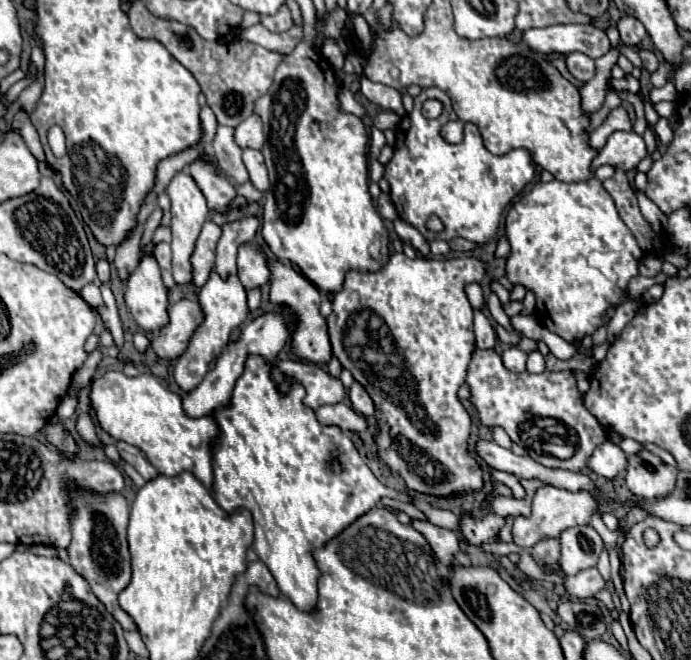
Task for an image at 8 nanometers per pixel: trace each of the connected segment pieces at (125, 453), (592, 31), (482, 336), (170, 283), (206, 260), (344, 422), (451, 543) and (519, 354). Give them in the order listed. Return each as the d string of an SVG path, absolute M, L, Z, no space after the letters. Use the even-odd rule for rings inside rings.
M116 441L116 449L118 449L118 453L120 453L120 457L126 461L126 463L130 463L132 467L136 467L136 471L146 479L146 481L150 481L150 479L154 479L156 475L158 475L158 471L148 463L148 459L140 453L140 449L136 449L134 445L128 445L128 443L124 443L124 441Z
M570 23L550 25L542 29L524 31L524 41L530 49L542 53L572 53L580 51L592 59L602 57L610 49L610 39L604 29L594 23Z
M476 311L476 347L478 349L492 349L496 345L496 333L490 323L478 323L478 311ZM482 325L482 327L480 327Z
M158 243L156 249L154 249L154 257L156 257L156 261L158 261L160 269L162 269L164 285L166 285L168 289L174 289L176 283L174 283L174 279L172 279L172 263L170 263L172 253L170 253L170 245L168 245L168 243Z
M208 219L202 227L198 241L196 241L196 247L194 247L192 257L190 257L192 277L194 277L196 287L202 287L208 281L208 275L210 275L212 265L214 265L214 249L218 243L218 233L220 233L218 225Z
M346 403L322 405L316 413L318 413L318 421L326 425L338 425L344 431L366 431L368 429L366 417L362 417L358 411L354 411Z
M412 521L412 525L428 539L430 547L434 549L436 557L452 569L454 565L454 557L456 553L460 551L460 545L458 545L458 537L454 531L448 531L448 529L442 529L442 527L436 527L432 525L430 521Z
M512 345L502 353L502 361L510 371L526 371L526 357L528 353L522 351L520 347Z

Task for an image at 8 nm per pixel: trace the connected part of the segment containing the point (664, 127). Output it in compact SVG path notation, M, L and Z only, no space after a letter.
M660 117L654 129L656 129L656 135L660 137L660 141L662 141L664 145L668 145L668 141L670 141L670 137L672 137L672 129L670 129L670 125L668 125L668 119Z

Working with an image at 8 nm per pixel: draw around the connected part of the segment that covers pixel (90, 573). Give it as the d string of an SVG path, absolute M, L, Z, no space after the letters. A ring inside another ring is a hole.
M110 493L110 497L82 497L78 501L78 513L74 513L74 533L68 545L68 563L92 585L94 595L110 609L114 619L124 631L138 631L134 619L118 605L118 593L130 583L130 553L128 553L128 515L130 507L122 493Z

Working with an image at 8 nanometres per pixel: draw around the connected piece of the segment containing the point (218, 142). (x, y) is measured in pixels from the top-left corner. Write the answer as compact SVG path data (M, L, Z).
M218 125L216 137L212 141L212 151L224 175L232 181L234 187L240 187L242 183L248 181L248 173L242 163L242 149L234 143L232 135L234 135L232 127Z

